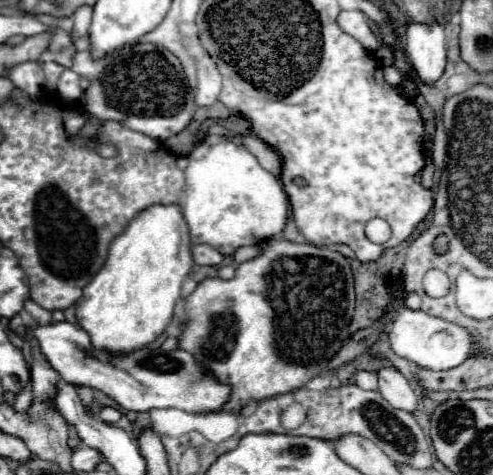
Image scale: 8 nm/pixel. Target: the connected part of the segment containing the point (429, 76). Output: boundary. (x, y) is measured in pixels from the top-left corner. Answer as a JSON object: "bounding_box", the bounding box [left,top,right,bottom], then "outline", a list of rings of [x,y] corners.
{"bounding_box":[405,22,447,84],"outline":[[[409,22],[405,32],[405,52],[417,74],[425,84],[433,84],[441,78],[447,62],[447,38],[439,22],[419,24]]]}

